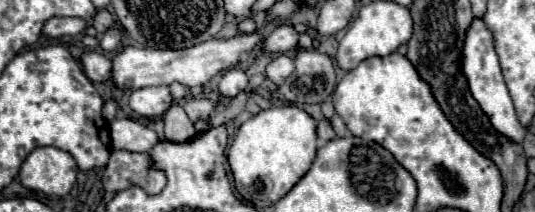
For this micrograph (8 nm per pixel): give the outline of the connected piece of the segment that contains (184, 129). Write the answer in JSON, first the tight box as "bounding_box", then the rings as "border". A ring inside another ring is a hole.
{"bounding_box":[164,107,196,143],"border":[[[172,107],[170,113],[166,113],[166,127],[164,127],[164,137],[168,141],[176,141],[182,143],[186,139],[192,139],[196,135],[194,123],[188,119],[188,115],[184,113],[184,109],[180,107]],[[176,111],[176,115],[172,115]]]}

